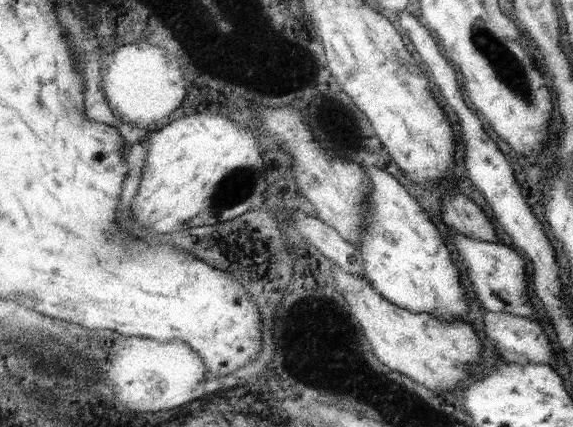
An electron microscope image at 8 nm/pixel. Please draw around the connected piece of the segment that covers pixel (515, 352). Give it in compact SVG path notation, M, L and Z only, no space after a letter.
M484 309L483 333L490 339L505 362L541 363L549 364L553 368L553 351L555 350L552 349L549 339L543 335L541 327L535 321L509 312L491 312Z

